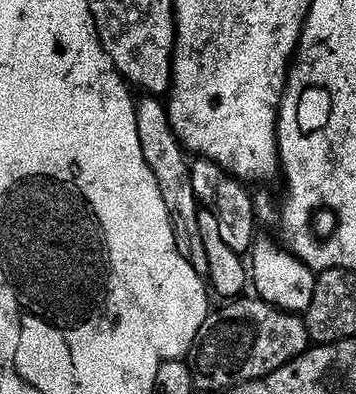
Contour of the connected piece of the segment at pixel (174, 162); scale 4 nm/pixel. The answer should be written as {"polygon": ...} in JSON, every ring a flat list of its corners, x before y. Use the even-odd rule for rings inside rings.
{"polygon":[[158,97,139,98,136,103,136,129,140,133,140,149,144,149,144,161,148,161,148,169,152,169,160,185,160,197,164,197,164,205,168,205,168,217,172,221,176,245,184,261,188,261,188,265,192,265,198,275,206,277,208,253,204,250,204,240,200,237,200,204,196,189,192,189,192,163,174,131,167,104]]}

